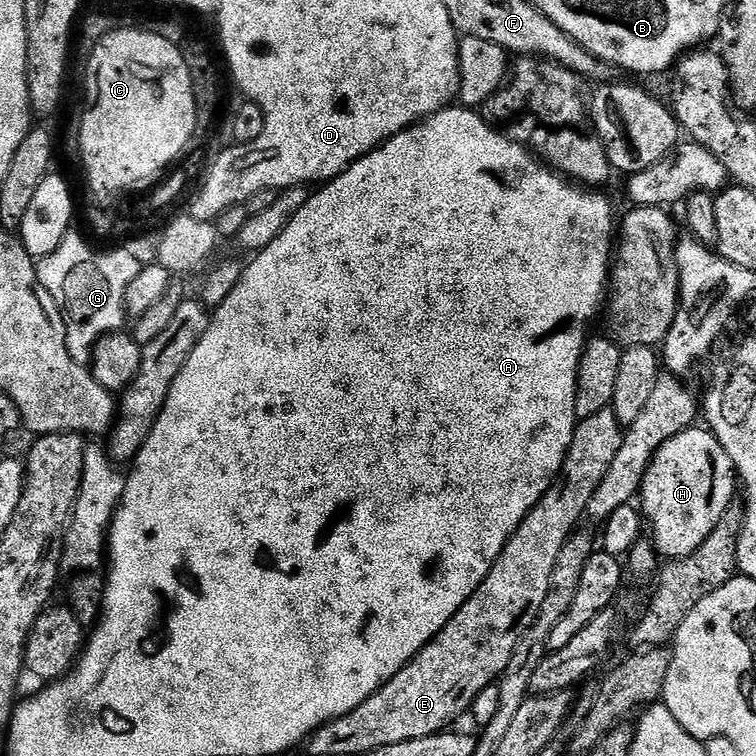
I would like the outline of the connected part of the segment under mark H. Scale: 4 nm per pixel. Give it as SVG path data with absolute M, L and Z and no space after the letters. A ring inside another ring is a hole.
M693 426L674 434L652 455L638 493L647 531L652 531L652 547L668 560L694 554L734 503L735 492L738 492L738 477L712 431Z

